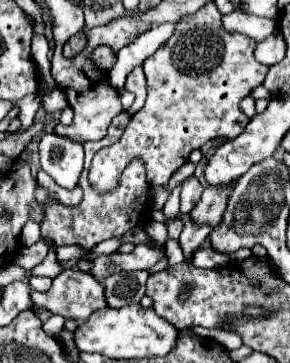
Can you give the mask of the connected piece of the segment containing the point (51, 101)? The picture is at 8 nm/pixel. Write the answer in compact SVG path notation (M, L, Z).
M57 88L51 94L43 96L43 108L45 108L47 114L53 114L57 110L63 110L65 106L67 106L67 96L65 96L65 92L61 88Z

